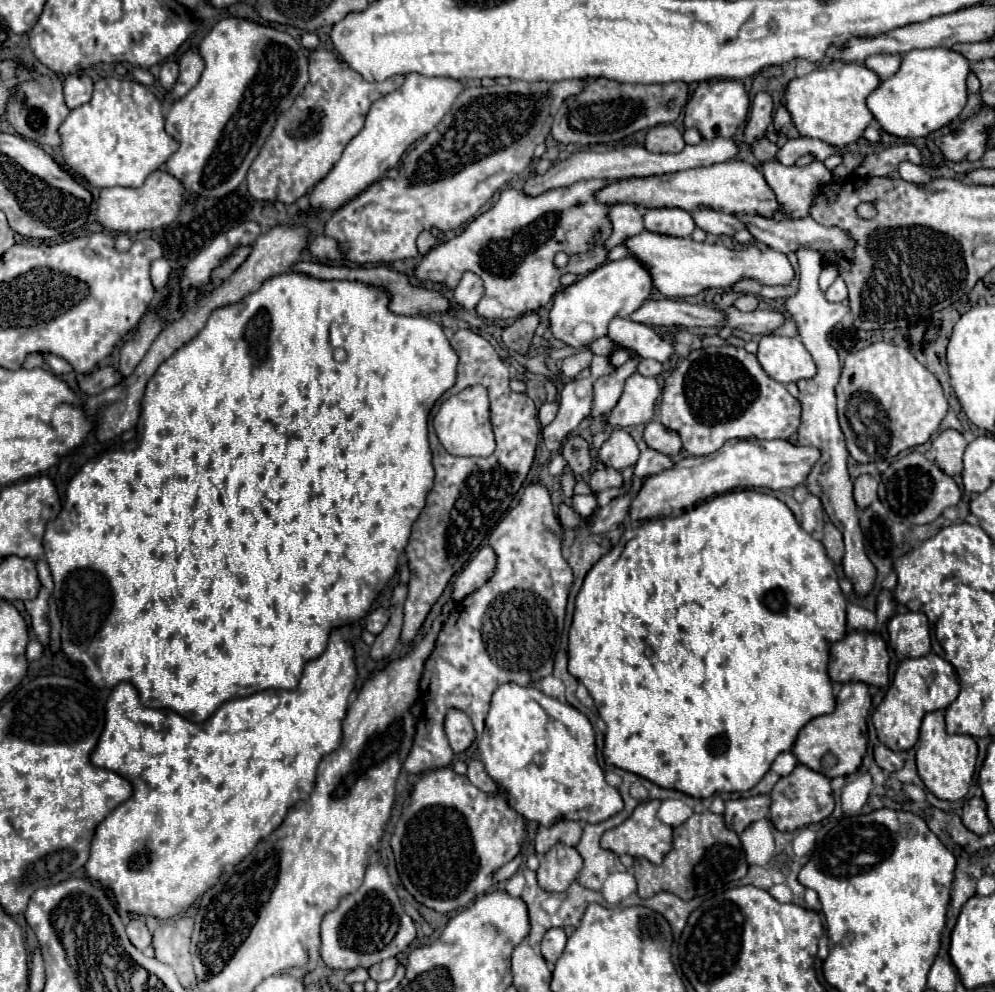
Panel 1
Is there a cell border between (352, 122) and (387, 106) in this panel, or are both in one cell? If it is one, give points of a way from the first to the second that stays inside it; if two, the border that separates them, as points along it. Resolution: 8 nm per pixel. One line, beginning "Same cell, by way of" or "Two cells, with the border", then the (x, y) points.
Two cells, with the border (339, 160), (347, 144), (364, 128), (366, 115), (369, 113), (371, 106), (379, 98), (383, 98), (383, 96), (400, 88), (405, 81), (405, 75)

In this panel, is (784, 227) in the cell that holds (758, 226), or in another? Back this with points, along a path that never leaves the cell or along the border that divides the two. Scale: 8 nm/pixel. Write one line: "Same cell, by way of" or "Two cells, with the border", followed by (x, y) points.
Same cell, by way of (771, 227)

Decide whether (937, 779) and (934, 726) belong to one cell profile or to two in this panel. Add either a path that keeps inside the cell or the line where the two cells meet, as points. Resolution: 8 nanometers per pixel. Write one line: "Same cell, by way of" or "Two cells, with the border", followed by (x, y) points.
Same cell, by way of (940, 777), (925, 755), (935, 739), (939, 728)

